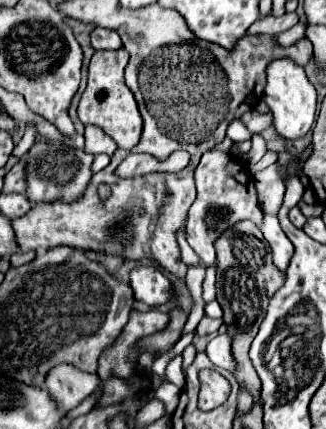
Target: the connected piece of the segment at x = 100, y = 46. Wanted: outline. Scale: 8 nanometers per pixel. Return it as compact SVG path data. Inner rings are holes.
M95 28L91 34L91 44L95 50L119 50L123 48L123 42L117 32L107 28Z

